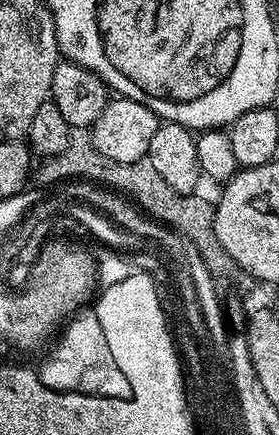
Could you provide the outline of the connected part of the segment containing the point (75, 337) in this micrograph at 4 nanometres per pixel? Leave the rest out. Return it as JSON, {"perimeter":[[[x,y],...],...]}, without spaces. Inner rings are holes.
{"perimeter":[[[82,309],[68,320],[67,326],[60,332],[61,340],[53,351],[53,356],[39,367],[37,376],[47,389],[58,394],[73,395],[85,401],[103,401],[103,395],[113,395],[111,387],[105,385],[101,391],[101,379],[113,379],[117,375],[97,375],[97,349],[99,349],[99,369],[119,369],[111,345],[107,345],[107,333],[99,321],[96,310]],[[66,329],[65,332],[63,332]]]}

